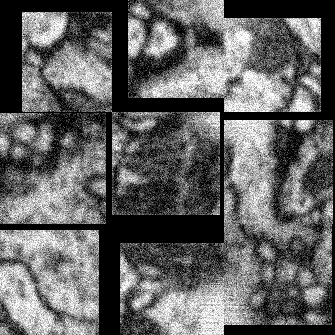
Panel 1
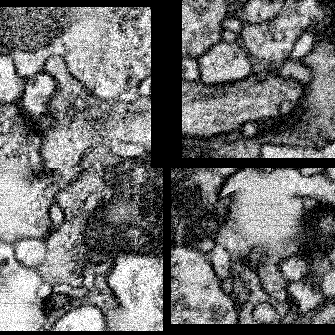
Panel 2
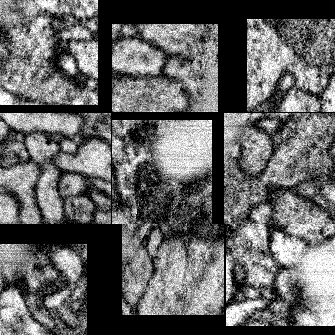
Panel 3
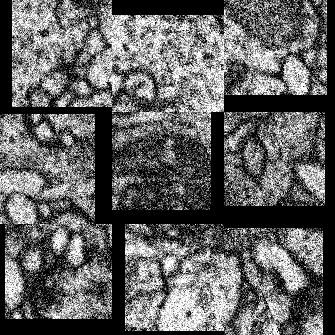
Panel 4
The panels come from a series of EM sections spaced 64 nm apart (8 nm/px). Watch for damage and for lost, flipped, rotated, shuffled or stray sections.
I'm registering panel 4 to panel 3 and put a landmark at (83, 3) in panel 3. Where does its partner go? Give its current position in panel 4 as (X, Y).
(67, 54)

